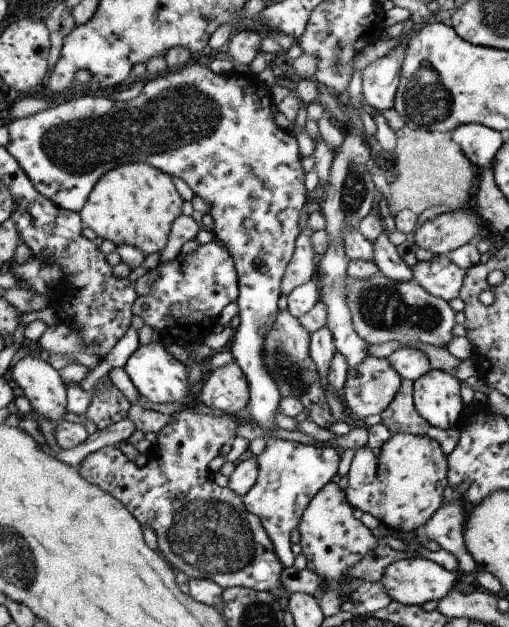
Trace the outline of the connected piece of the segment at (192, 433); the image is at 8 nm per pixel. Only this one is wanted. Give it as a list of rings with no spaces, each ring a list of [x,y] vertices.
[[[185,409],[173,414],[173,421],[158,434],[156,444],[151,445],[147,452],[147,463],[139,467],[129,461],[118,446],[108,446],[91,453],[81,463],[81,475],[93,483],[113,493],[121,503],[127,506],[129,512],[140,522],[141,526],[150,527],[158,539],[158,551],[176,571],[181,571],[189,578],[209,579],[223,588],[244,586],[256,591],[276,591],[277,599],[288,608],[291,593],[281,583],[281,573],[285,571],[276,546],[265,530],[261,519],[249,513],[244,499],[234,493],[229,487],[219,487],[213,479],[210,470],[211,463],[219,456],[223,445],[232,444],[237,427],[243,426],[237,419],[220,412],[210,414],[194,413]]]

